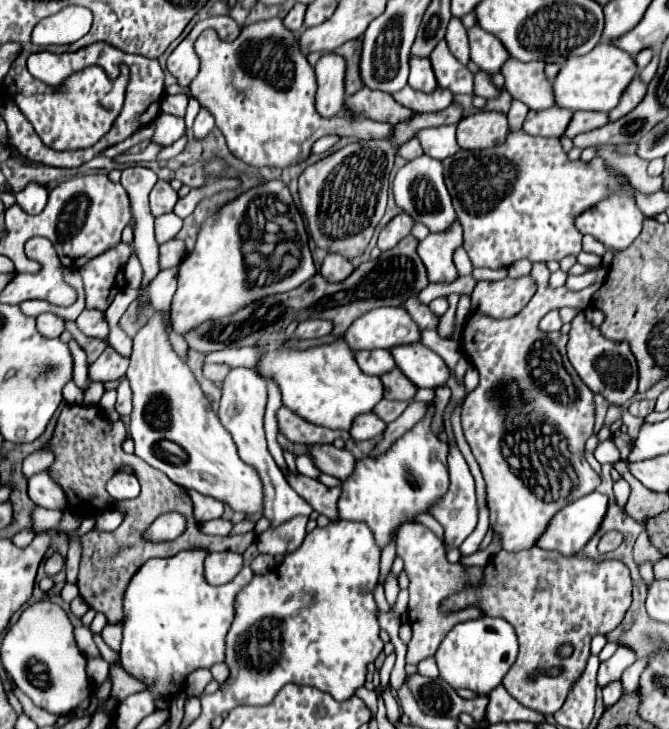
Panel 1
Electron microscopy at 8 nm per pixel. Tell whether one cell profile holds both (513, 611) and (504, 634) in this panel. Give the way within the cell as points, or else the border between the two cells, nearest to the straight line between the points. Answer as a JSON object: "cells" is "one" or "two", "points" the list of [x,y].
{"cells":"two","points":[[484,615],[503,618],[503,620],[509,622],[515,629],[515,634],[518,638],[516,660],[503,678],[502,685]]}

